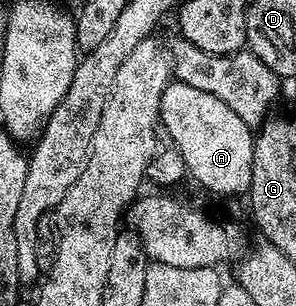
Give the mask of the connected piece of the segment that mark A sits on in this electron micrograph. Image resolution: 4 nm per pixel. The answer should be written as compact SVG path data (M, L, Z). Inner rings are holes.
M170 81L161 98L160 126L179 145L188 178L213 195L244 196L251 185L255 131L210 91Z

